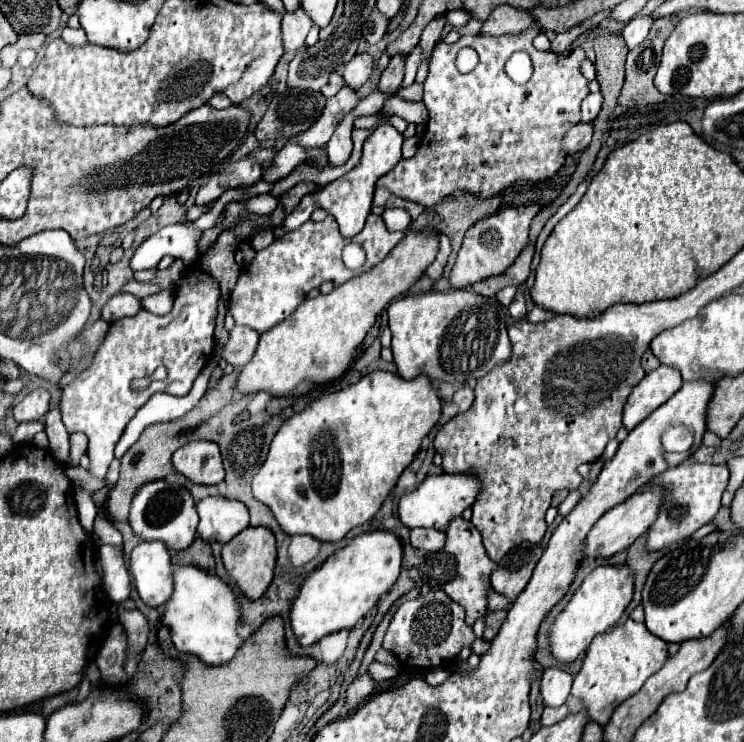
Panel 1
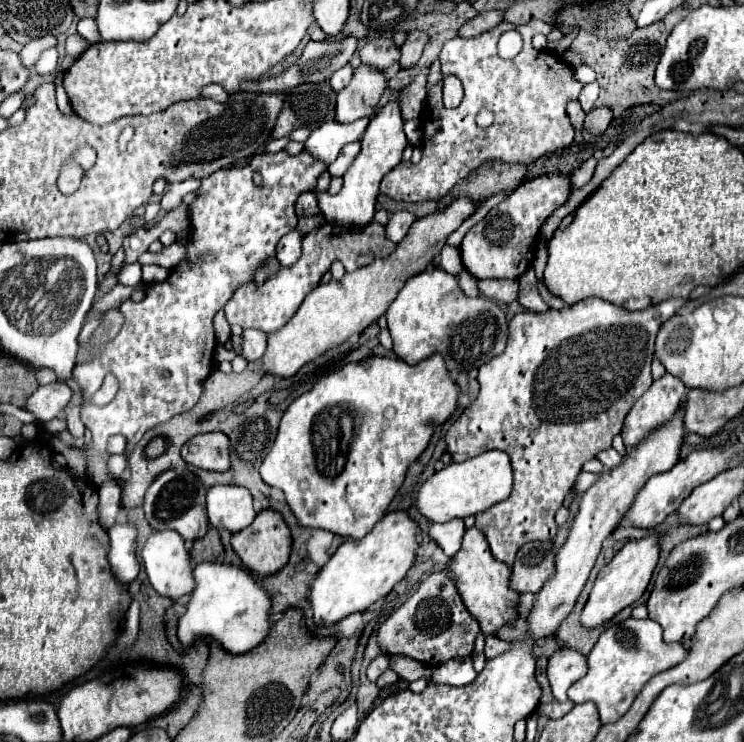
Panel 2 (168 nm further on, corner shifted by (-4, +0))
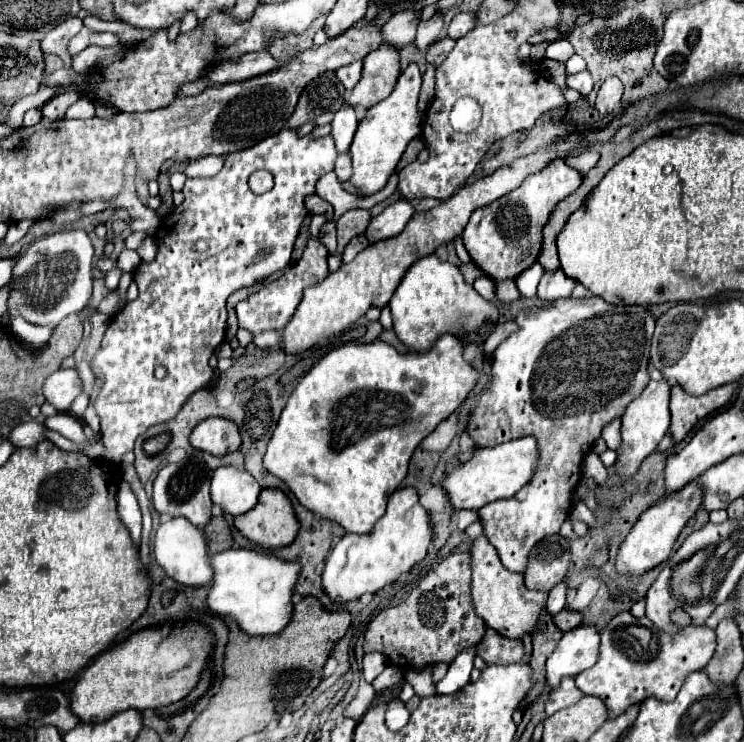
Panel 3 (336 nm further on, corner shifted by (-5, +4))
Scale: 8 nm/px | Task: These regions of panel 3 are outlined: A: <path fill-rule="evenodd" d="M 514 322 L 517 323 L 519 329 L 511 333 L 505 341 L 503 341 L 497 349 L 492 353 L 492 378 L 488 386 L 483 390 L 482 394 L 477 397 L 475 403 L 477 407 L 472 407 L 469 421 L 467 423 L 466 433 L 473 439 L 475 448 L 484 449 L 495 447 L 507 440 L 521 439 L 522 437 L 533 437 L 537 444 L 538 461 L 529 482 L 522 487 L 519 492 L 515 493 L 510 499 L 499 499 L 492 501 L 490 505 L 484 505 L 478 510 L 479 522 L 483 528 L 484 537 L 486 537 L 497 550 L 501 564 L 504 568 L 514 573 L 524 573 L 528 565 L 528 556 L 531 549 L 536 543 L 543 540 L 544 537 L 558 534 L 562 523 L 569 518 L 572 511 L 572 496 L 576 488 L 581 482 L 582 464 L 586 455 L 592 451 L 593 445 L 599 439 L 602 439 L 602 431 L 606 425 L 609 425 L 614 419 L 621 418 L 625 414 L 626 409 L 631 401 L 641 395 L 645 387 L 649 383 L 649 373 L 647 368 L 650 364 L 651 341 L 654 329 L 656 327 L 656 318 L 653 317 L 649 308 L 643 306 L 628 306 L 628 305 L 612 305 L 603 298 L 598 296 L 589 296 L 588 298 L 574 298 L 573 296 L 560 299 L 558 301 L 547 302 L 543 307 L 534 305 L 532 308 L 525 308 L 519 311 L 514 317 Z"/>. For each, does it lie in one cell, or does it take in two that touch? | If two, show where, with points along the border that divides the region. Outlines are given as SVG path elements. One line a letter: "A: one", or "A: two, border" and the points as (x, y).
A: one

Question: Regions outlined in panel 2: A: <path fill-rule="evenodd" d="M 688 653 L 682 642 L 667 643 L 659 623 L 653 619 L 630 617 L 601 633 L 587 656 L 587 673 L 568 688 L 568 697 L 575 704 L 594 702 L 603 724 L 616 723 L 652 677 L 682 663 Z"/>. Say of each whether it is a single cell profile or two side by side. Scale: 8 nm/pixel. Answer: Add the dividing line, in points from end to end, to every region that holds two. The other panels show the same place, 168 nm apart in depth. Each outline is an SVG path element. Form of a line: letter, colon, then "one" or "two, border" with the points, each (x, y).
A: one

